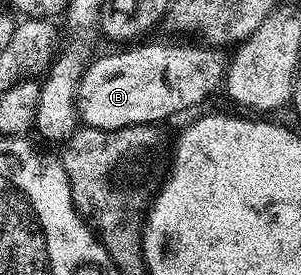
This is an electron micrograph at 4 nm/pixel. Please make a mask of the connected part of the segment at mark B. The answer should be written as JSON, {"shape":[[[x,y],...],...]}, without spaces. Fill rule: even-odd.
{"shape":[[[147,42],[132,45],[130,48],[119,48],[116,54],[103,54],[96,62],[92,61],[87,67],[86,73],[83,74],[83,80],[79,85],[79,117],[86,125],[97,128],[98,130],[120,130],[126,126],[150,126],[152,124],[160,124],[166,118],[171,118],[174,114],[183,114],[186,110],[191,110],[194,106],[199,106],[215,89],[222,87],[225,82],[225,75],[229,65],[228,55],[223,55],[219,48],[207,46],[190,46],[187,42]]]}

